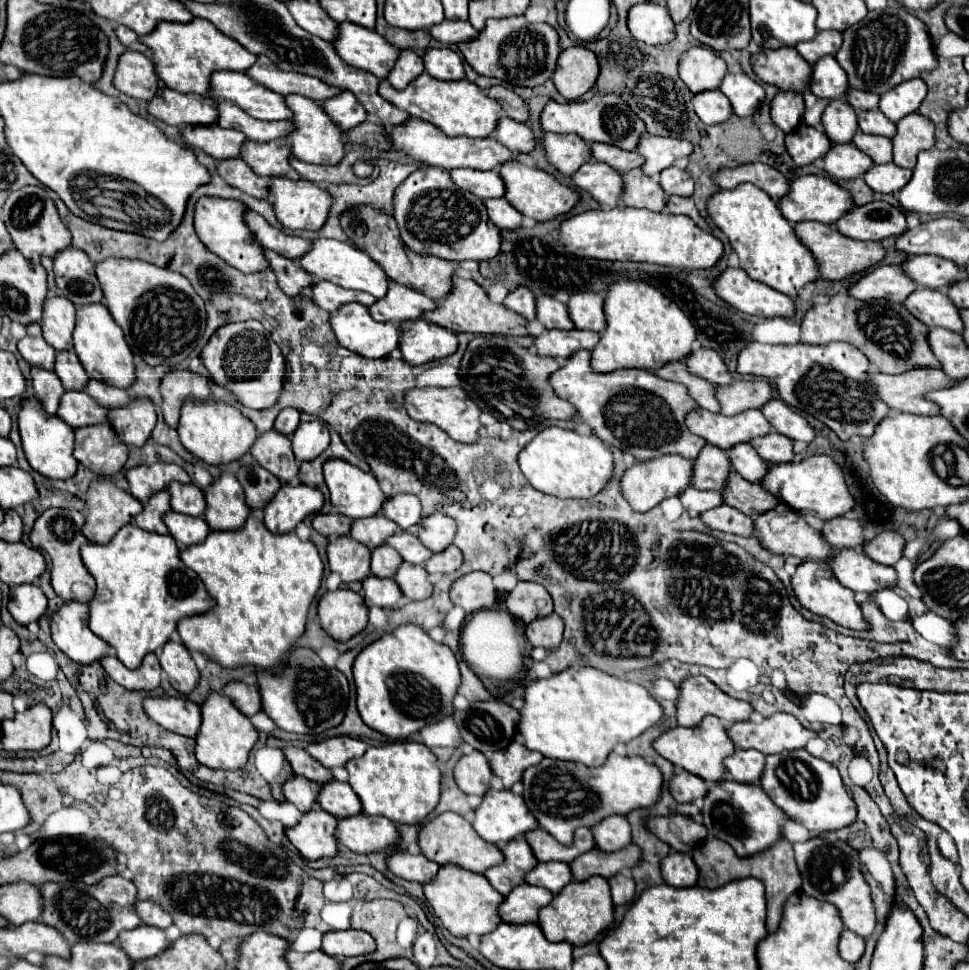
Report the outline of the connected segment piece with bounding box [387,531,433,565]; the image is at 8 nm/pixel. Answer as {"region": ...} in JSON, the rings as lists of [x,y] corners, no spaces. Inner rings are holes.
{"region":[[[405,531],[387,537],[387,545],[397,549],[401,559],[407,563],[413,563],[413,565],[425,565],[425,561],[433,555],[427,547],[421,545],[421,541],[415,535],[405,533]]]}

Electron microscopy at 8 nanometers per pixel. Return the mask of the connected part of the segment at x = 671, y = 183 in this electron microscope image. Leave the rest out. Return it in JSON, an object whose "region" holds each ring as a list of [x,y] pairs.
{"region":[[[669,167],[659,175],[659,183],[667,195],[679,195],[679,197],[693,195],[693,177],[691,173],[687,173],[687,169]]]}

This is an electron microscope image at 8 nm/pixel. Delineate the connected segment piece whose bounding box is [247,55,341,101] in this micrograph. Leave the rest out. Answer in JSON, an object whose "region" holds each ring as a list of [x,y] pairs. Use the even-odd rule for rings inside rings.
{"region":[[[263,55],[257,57],[257,63],[247,71],[247,75],[253,81],[259,81],[265,87],[269,87],[281,95],[297,93],[297,95],[303,95],[303,97],[309,97],[315,101],[327,101],[341,93],[341,89],[335,89],[333,85],[327,85],[327,83],[319,81],[317,77],[307,77],[307,75],[295,73],[295,71],[291,71],[291,73],[281,71],[271,59],[267,59]]]}

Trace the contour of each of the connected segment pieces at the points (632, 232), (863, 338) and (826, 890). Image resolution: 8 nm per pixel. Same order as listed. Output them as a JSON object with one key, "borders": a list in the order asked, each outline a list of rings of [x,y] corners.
{"borders":[[[[597,209],[565,219],[559,229],[559,241],[567,251],[579,257],[609,261],[639,261],[653,265],[669,265],[681,271],[711,269],[723,255],[723,243],[711,233],[699,229],[687,215],[653,213],[647,209]]],[[[837,293],[827,305],[813,305],[801,323],[801,341],[813,345],[827,345],[831,341],[845,341],[855,345],[871,361],[873,371],[899,375],[913,367],[941,367],[927,345],[927,325],[907,313],[901,303],[893,301],[859,301],[847,293]]],[[[813,837],[805,843],[795,843],[795,861],[803,877],[803,893],[829,901],[839,909],[843,925],[861,937],[869,937],[875,929],[875,909],[869,895],[869,885],[861,875],[859,853],[851,849],[845,841],[829,841],[823,837]]]]}

